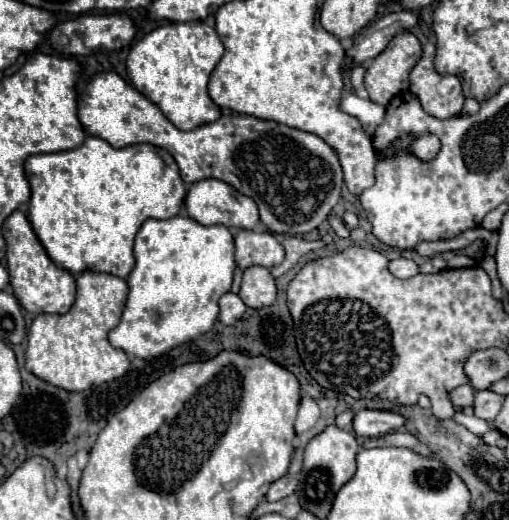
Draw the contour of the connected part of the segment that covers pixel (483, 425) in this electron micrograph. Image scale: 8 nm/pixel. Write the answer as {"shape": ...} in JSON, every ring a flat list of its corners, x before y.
{"shape":[[457,412,457,414,455,414,455,422,463,424,467,430,471,430,471,432,477,434,477,436,481,436,481,434,493,430,493,424,491,424,491,422,481,420,481,418,475,418,475,416,465,416,463,412]]}

